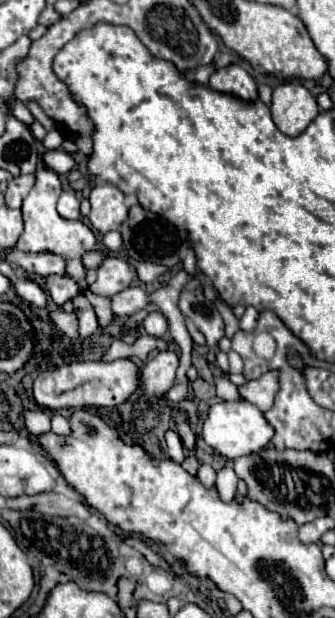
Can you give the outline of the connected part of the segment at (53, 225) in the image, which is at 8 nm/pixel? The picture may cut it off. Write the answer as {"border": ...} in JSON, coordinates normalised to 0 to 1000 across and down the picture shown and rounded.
{"border":[[[119,272],[107,278],[107,294],[90,307],[90,314],[72,320],[66,330],[66,350],[72,350],[72,375],[60,382],[60,398],[48,398],[48,405],[60,401],[66,408],[155,408],[191,417],[197,424],[197,443],[233,456],[233,463],[263,466],[257,460],[257,437],[245,430],[245,414],[269,405],[281,405],[287,398],[287,382],[275,375],[269,366],[257,366],[245,356],[197,356],[173,346],[167,340],[167,327],[179,320],[179,288],[155,272]]]}

